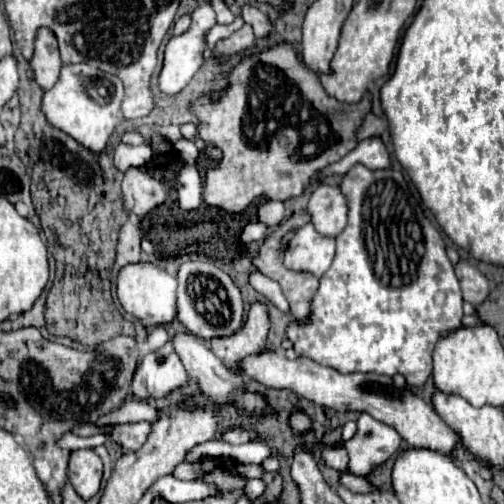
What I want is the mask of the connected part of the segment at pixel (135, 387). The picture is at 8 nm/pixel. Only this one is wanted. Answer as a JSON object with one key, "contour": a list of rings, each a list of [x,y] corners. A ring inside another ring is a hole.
{"contour":[[[172,342],[144,356],[132,380],[132,392],[138,398],[164,398],[182,386],[188,386],[188,376]]]}

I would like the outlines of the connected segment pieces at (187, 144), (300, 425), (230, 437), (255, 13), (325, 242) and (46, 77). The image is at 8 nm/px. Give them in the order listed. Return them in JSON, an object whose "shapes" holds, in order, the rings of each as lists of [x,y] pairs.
{"shapes":[[[[184,137],[174,143],[173,148],[185,163],[196,162],[200,153],[195,144]]],[[[294,410],[294,414],[292,414],[290,422],[292,422],[292,428],[294,428],[294,430],[298,430],[298,432],[308,432],[308,430],[312,428],[310,418],[308,418],[304,412],[300,412],[300,410]]],[[[230,428],[220,436],[220,440],[226,440],[230,444],[244,444],[244,442],[250,442],[252,438],[256,438],[256,432],[248,428]]],[[[244,6],[242,18],[244,18],[244,22],[248,22],[254,28],[254,34],[258,38],[268,38],[274,32],[274,26],[272,26],[270,18],[254,6]]],[[[308,222],[290,240],[284,254],[284,264],[294,272],[310,272],[320,278],[334,260],[334,248],[336,240],[320,236]]],[[[40,28],[36,32],[30,68],[34,70],[34,78],[42,86],[42,90],[48,90],[56,84],[60,76],[60,66],[62,66],[62,60],[60,60],[58,40],[54,32],[50,32],[50,28]]]]}

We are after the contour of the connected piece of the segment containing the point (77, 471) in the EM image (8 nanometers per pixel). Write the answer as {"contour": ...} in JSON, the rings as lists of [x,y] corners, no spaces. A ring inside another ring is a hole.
{"contour":[[[82,448],[70,452],[68,460],[68,480],[80,498],[90,500],[102,482],[102,460],[92,448]]]}

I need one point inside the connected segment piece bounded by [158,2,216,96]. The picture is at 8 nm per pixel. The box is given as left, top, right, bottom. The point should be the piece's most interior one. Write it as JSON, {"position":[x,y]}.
{"position":[183,56]}

